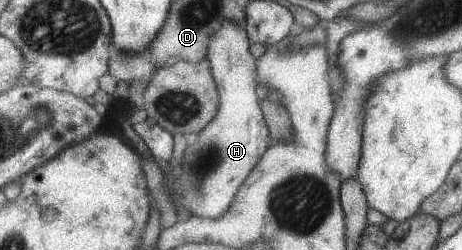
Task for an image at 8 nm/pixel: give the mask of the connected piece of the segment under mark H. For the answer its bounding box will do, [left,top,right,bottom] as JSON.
[179,22,272,218]

